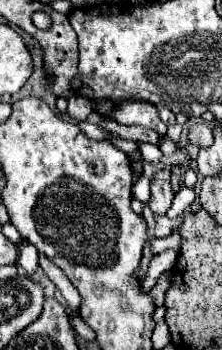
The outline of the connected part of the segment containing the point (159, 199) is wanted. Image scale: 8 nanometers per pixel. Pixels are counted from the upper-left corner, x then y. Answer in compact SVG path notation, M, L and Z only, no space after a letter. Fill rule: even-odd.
M155 180L155 182L151 182L149 208L155 214L165 214L171 208L173 196L175 196L175 192L171 188L171 182L167 182L167 180Z

